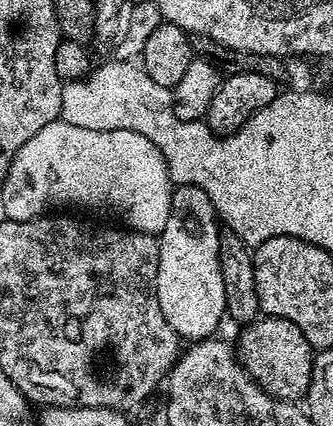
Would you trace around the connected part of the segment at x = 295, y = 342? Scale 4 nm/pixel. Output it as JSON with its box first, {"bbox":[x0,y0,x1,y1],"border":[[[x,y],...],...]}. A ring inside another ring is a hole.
{"bbox":[236,316,315,402],"border":[[[259,316],[249,322],[236,341],[236,356],[244,371],[256,382],[269,397],[281,401],[301,402],[310,390],[315,350],[311,349],[308,339],[288,319]]]}

